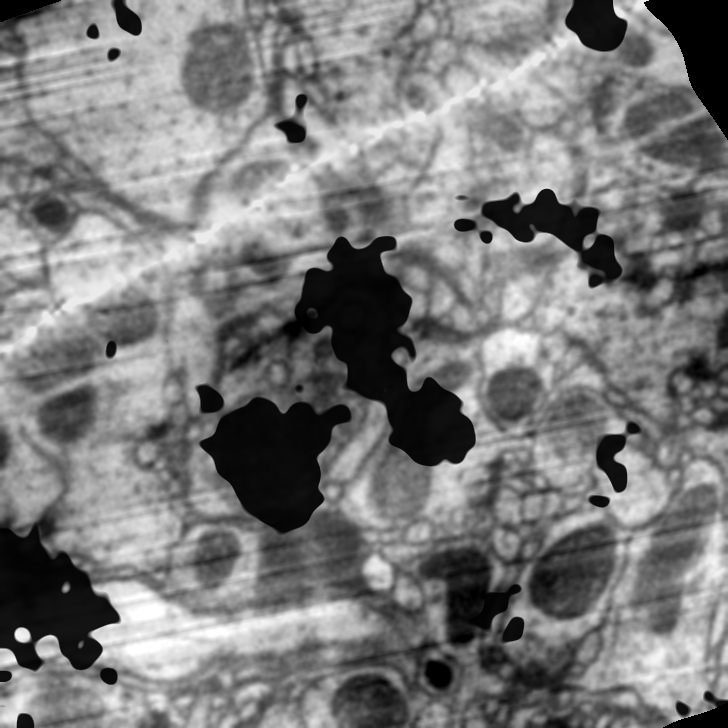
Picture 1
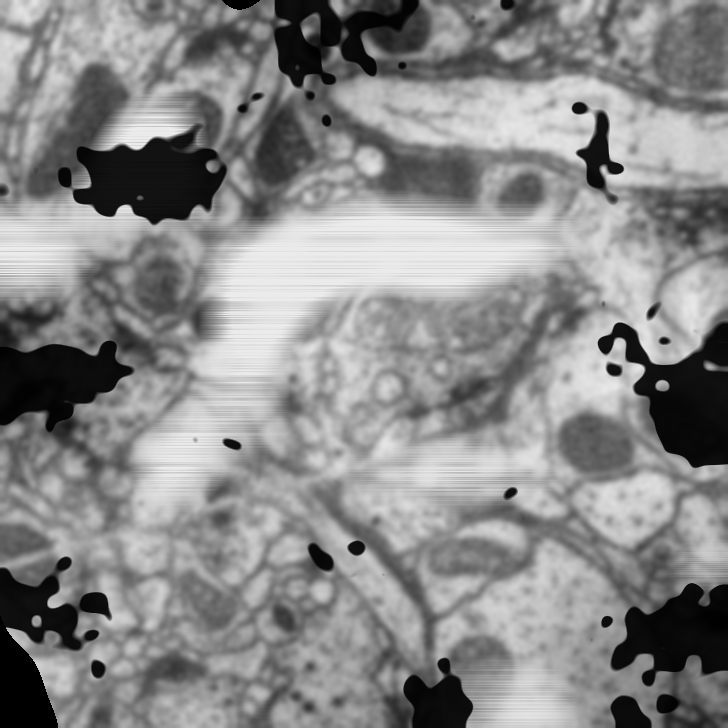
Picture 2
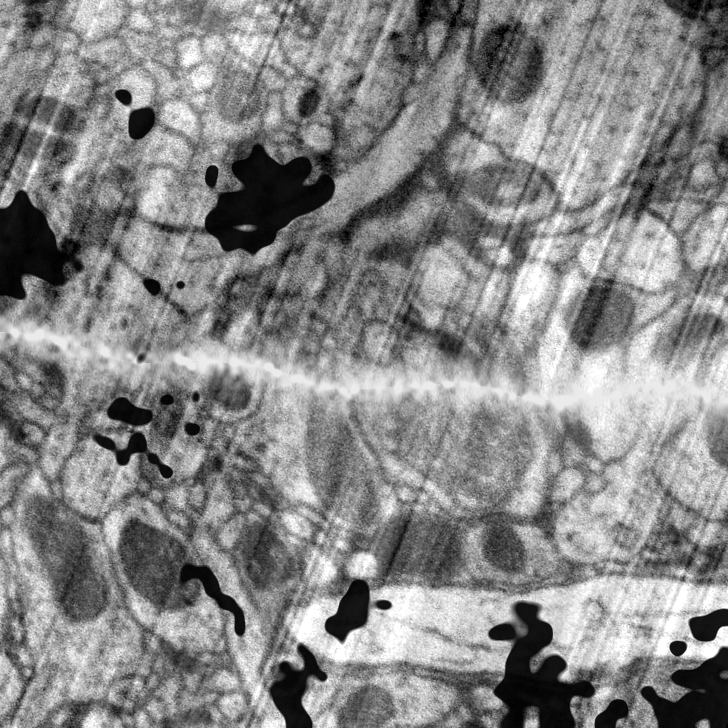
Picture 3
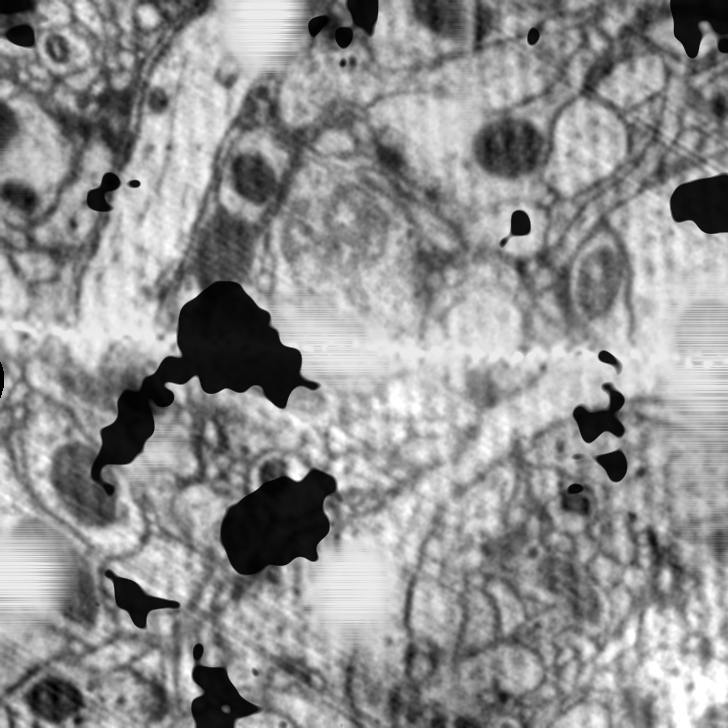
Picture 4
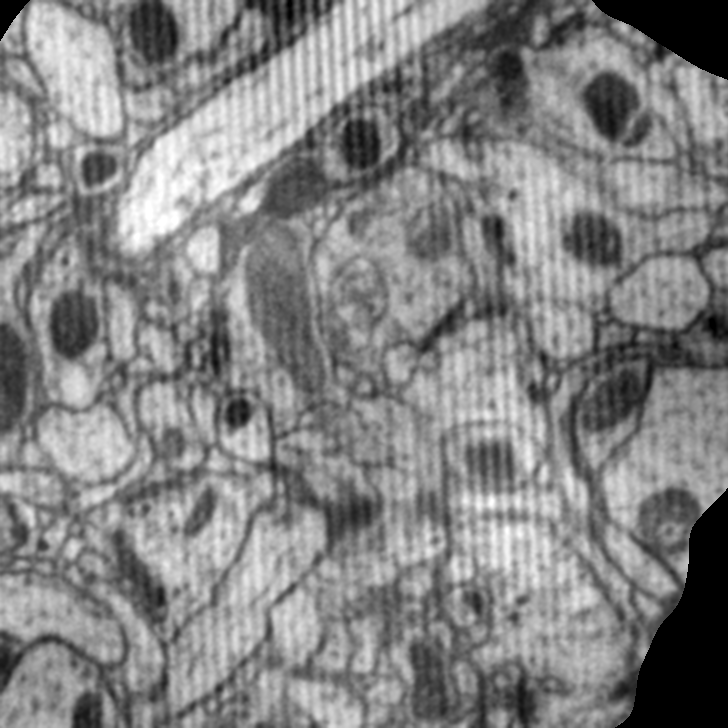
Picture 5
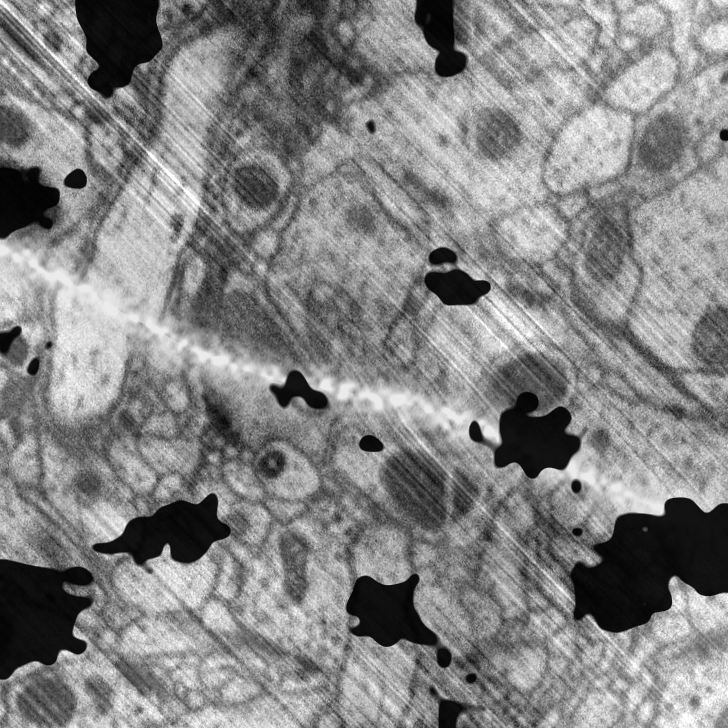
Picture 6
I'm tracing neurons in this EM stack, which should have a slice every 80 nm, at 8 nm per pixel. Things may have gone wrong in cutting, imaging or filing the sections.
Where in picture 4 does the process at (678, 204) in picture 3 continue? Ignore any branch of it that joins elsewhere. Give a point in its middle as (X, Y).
(643, 121)

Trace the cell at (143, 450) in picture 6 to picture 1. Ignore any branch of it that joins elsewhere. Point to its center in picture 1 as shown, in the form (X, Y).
(507, 506)

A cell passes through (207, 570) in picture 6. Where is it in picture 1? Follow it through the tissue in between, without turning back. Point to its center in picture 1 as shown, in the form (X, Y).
(635, 490)

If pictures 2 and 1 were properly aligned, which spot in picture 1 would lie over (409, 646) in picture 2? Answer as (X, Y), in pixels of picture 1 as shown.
(288, 86)

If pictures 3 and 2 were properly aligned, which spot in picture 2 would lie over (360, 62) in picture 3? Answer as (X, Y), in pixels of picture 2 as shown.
(333, 664)

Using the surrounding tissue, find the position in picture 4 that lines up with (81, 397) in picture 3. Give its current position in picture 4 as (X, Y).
(209, 621)

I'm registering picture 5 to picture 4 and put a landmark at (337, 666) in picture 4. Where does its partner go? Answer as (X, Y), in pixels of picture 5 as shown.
(187, 611)

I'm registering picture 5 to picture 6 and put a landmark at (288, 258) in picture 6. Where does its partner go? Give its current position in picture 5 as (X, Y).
(350, 225)

